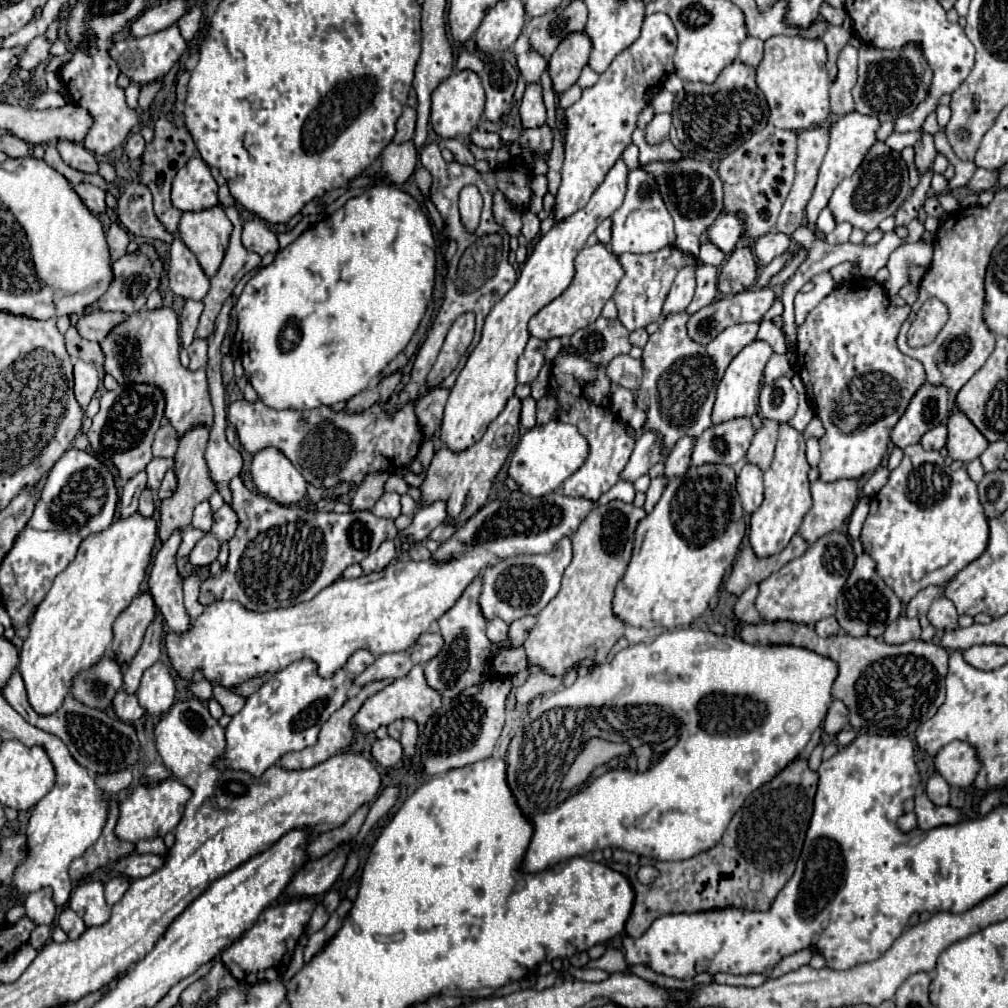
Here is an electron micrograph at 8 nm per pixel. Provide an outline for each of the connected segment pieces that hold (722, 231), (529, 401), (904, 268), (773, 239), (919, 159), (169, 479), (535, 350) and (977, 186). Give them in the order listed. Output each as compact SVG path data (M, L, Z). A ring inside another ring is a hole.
M729 214L729 216L719 216L711 228L707 230L707 240L715 244L725 256L729 256L737 244L737 240L743 236L743 222Z
M531 396L523 400L521 420L519 420L519 424L521 424L525 430L529 430L529 428L533 428L533 426L535 426L535 400L533 400Z
M920 241L920 249L896 249L889 257L887 270L891 272L889 283L883 288L885 294L891 298L898 294L901 286L907 282L909 266L929 266L933 256L933 244Z
M769 232L755 242L755 258L759 266L767 266L773 258L781 256L789 248L791 240L779 232Z
M923 134L921 142L915 144L915 168L919 170L919 176L923 176L925 172L931 170L935 156L937 156L937 150L933 144L933 136Z
M169 470L169 472L165 474L165 478L163 478L163 482L161 482L161 488L159 488L159 498L163 500L163 498L171 496L171 492L175 490L175 484L177 484L177 480L175 480L175 472L173 472L173 470Z
M529 338L525 352L517 362L517 382L531 384L537 378L543 364L545 364L545 340Z
M977 168L973 178L967 184L969 192L983 192L983 190L993 190L997 186L997 174L993 170L985 170L985 168Z

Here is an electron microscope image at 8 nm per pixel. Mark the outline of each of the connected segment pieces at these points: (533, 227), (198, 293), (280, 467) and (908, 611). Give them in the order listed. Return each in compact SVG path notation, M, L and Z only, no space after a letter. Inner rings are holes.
M524 211L522 214L522 230L521 233L528 242L532 241L540 232L540 223L538 216L529 211Z
M175 236L169 260L169 288L185 300L203 300L209 292L209 278L201 270L193 252Z
M265 448L253 458L251 476L257 490L277 504L299 504L307 496L307 480L275 448Z
M927 586L925 590L921 590L905 608L905 616L907 618L917 618L921 614L929 612L929 606L933 604L933 600L939 596L939 588L937 586Z

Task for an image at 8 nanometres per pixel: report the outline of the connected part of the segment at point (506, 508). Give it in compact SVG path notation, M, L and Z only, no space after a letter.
M620 479L597 502L561 496L559 492L547 494L547 508L545 498L543 502L531 498L531 504L527 500L527 504L517 502L515 506L511 502L493 500L457 528L451 540L443 542L431 560L415 562L403 558L395 564L391 562L383 572L363 574L353 580L341 578L323 588L309 602L291 608L253 612L235 600L215 600L191 622L189 630L165 634L163 644L169 662L185 682L191 682L193 672L201 670L205 680L227 690L233 690L251 678L275 674L303 658L317 664L319 676L331 678L347 664L355 650L369 650L375 656L407 650L457 602L467 584L483 568L509 556L547 554L559 538L571 536L577 530L581 518L593 506L607 504L609 500L631 503L635 494L633 483Z

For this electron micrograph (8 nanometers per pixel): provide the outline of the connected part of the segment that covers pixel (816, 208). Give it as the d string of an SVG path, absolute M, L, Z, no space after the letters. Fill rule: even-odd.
M851 112L847 116L841 116L835 124L831 124L831 128L829 128L829 148L827 148L827 154L825 154L823 164L819 168L819 178L817 178L817 186L813 190L813 196L811 196L811 200L809 200L807 208L805 208L805 212L807 212L805 216L807 216L807 222L809 222L811 228L815 226L819 212L827 206L835 186L843 178L851 176L859 168L859 164L863 162L863 158L869 152L869 148L877 142L877 138L875 138L877 128L879 128L879 120L877 118L863 116L859 112Z

